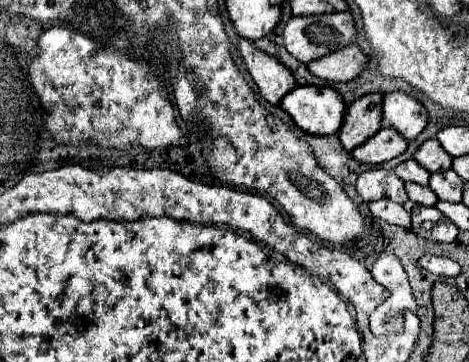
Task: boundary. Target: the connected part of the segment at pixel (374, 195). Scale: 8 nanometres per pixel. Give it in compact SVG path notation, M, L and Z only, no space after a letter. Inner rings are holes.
M372 168L362 172L358 176L356 190L364 198L364 202L390 198L398 204L404 204L408 200L404 182L394 174L394 170L384 170L384 168Z

